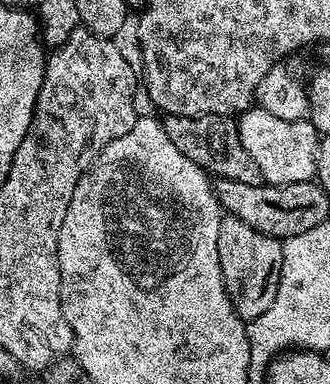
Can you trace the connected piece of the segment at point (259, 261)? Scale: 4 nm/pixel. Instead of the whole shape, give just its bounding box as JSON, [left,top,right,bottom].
[218,216,283,322]

